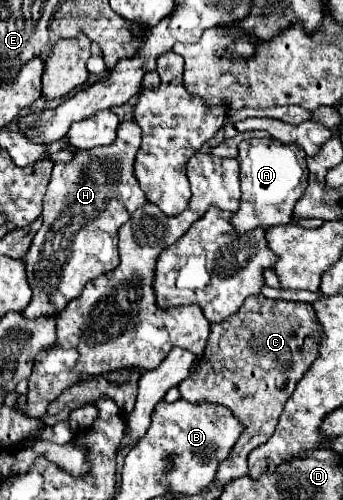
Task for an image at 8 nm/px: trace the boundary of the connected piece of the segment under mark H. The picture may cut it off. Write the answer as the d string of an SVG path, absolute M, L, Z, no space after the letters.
M125 121L119 125L115 143L95 147L95 151L77 151L71 163L55 163L43 197L43 225L25 255L27 283L33 291L31 303L23 309L25 319L35 321L63 311L71 299L81 295L87 281L119 265L117 229L135 209L149 203L133 175L139 143L139 125Z

